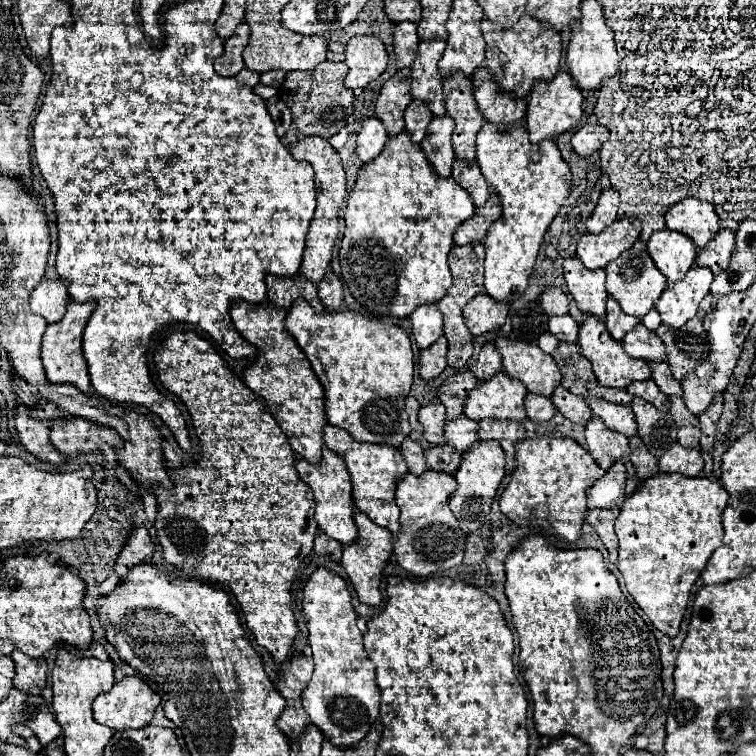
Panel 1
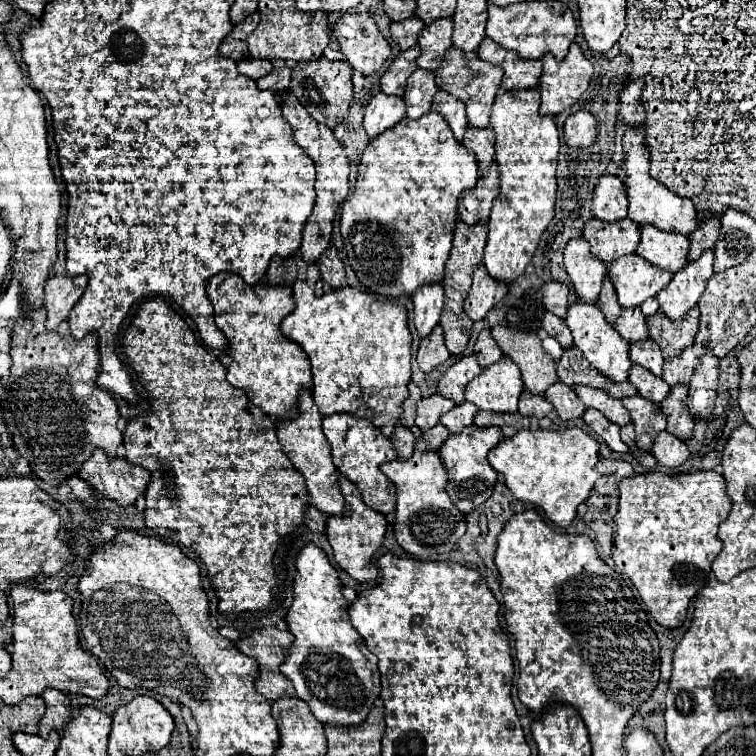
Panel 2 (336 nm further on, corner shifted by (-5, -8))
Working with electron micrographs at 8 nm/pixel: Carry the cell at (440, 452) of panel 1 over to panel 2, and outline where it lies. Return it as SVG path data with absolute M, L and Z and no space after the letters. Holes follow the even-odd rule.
M436 425L430 431L422 433L422 439L416 443L416 449L418 451L438 451L444 445L444 441L448 439L448 435L450 433L442 425Z

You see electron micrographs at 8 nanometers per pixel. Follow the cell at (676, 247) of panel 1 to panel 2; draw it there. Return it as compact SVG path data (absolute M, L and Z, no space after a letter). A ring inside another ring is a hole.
M650 225L642 227L642 239L636 247L636 255L650 261L654 267L670 273L678 273L686 267L690 241L680 233L662 233Z

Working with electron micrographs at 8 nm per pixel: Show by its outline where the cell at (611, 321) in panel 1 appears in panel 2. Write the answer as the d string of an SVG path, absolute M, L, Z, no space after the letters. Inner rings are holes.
M610 279L604 281L602 293L600 293L596 305L598 305L600 311L604 313L606 321L608 321L610 325L614 325L614 321L618 319L618 313L622 313L622 307L618 305L618 299L616 299L616 293L614 293L614 285L612 285Z

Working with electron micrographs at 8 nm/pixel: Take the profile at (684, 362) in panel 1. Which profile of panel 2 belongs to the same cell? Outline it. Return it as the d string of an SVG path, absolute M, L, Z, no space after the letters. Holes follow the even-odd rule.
M698 307L690 309L690 313L686 313L686 317L678 319L678 321L670 321L662 311L658 311L656 315L648 317L648 329L650 329L650 337L658 343L658 347L662 349L662 355L666 359L670 357L678 357L678 353L682 353L682 349L686 349L688 345L694 343L694 337L698 333L698 319L700 311Z

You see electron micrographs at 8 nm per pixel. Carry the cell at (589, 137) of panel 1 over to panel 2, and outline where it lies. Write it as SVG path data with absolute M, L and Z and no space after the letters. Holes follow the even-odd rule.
M588 111L570 115L564 123L564 141L572 149L586 149L596 141L596 119Z

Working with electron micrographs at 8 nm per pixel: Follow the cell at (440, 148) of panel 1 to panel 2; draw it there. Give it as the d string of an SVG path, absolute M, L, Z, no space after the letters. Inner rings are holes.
M438 91L432 101L432 111L440 113L446 119L446 123L450 125L456 141L462 141L462 137L468 129L468 119L466 119L466 111L462 107L462 101L454 99L446 91Z

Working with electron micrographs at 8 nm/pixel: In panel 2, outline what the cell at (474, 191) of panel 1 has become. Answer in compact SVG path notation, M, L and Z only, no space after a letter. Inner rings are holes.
M468 127L466 135L462 139L462 145L476 155L480 173L486 175L486 171L490 169L490 165L494 161L494 133L492 133L492 129L490 127L484 127L484 129Z

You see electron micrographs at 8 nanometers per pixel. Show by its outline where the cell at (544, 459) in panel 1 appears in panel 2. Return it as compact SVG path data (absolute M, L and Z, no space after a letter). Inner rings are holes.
M582 429L566 431L520 431L510 439L500 441L490 453L490 465L504 475L506 487L522 503L540 507L546 517L558 527L568 527L576 517L576 509L586 501L594 483L602 477L596 471L598 441Z

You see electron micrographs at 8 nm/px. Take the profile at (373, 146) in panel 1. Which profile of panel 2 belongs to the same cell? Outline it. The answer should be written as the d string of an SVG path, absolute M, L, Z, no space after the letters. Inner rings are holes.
M378 93L370 99L364 113L364 131L370 139L382 135L386 129L394 127L404 119L404 101L400 97L390 97Z

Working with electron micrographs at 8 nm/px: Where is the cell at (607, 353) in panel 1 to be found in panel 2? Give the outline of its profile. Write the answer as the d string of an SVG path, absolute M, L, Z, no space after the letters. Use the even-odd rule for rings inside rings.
M574 303L568 307L568 315L566 315L566 325L572 331L574 337L574 345L584 353L584 357L588 359L590 365L594 365L594 369L598 369L604 377L608 377L610 381L628 381L628 373L630 373L630 343L624 341L618 331L614 327L610 327L606 323L606 319L602 317L602 311L596 305L588 305L588 303Z

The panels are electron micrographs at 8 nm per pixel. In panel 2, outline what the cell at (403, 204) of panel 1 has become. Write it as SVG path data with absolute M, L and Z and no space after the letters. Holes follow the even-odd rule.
M430 111L426 113L422 119L416 119L416 121L410 121L410 119L402 119L398 125L390 127L386 133L374 137L366 151L362 153L362 159L360 159L360 167L358 167L358 179L356 179L356 189L354 189L354 195L350 195L344 205L342 205L342 217L340 217L340 231L342 231L342 239L344 239L344 251L346 251L346 257L348 257L348 263L352 265L356 277L360 279L360 283L364 285L366 291L374 293L374 295L380 295L380 297L410 297L418 287L422 285L430 285L430 283L442 283L442 277L444 277L444 263L450 255L450 249L452 249L452 233L454 233L454 227L456 227L456 221L458 221L458 197L462 191L466 189L472 189L476 185L476 179L478 179L478 165L476 165L476 157L474 153L466 151L462 143L458 143L450 131L450 127L446 125L446 121Z

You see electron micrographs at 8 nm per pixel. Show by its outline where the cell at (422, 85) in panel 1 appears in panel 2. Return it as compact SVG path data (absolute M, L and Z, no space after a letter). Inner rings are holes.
M438 19L432 25L424 27L420 37L418 37L418 45L422 49L420 57L416 59L418 67L426 69L426 71L438 71L438 65L442 63L442 57L446 55L446 51L452 47L452 19Z

